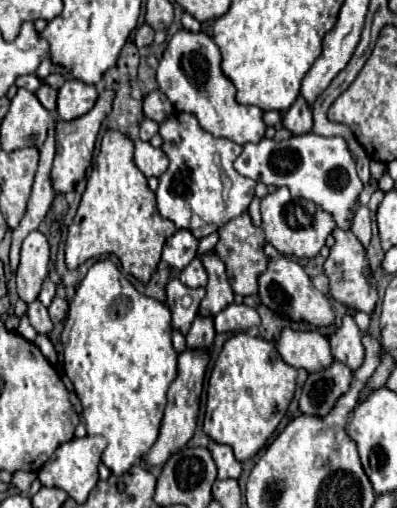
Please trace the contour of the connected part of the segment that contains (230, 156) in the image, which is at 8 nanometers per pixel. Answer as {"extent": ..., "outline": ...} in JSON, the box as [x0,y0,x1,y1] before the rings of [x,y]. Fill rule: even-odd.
{"extent":[156,112,256,240],"outline":[[[174,112],[164,124],[160,124],[160,136],[164,138],[162,150],[170,160],[170,166],[160,176],[160,184],[156,190],[158,212],[162,214],[162,218],[172,220],[176,228],[190,230],[194,238],[200,240],[216,232],[228,220],[248,210],[248,204],[254,198],[256,180],[240,176],[232,166],[232,162],[242,152],[240,144],[224,138],[214,138],[212,134],[200,128],[198,120],[192,114],[182,112]],[[226,174],[228,174],[228,202],[224,204],[222,190]]]}

